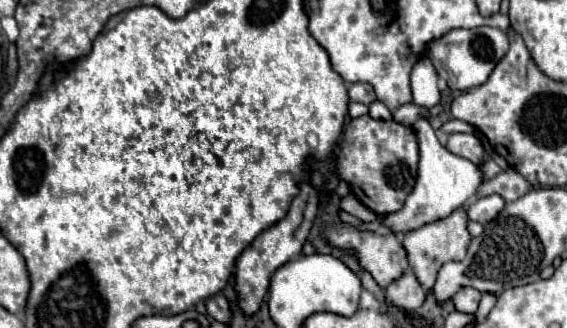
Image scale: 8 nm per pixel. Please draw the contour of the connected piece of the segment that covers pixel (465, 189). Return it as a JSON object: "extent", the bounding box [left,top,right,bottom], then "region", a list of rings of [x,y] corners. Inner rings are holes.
{"extent":[381,118,483,234],"region":[[[419,118],[413,124],[413,130],[417,132],[417,138],[419,138],[419,156],[421,156],[419,176],[417,176],[417,184],[415,184],[413,192],[409,194],[409,198],[405,200],[403,208],[399,212],[387,214],[381,222],[393,234],[405,234],[405,232],[417,230],[425,224],[447,218],[455,208],[465,206],[469,200],[473,200],[479,184],[483,182],[483,172],[479,166],[475,166],[473,162],[469,162],[461,156],[451,154],[447,148],[443,148],[439,144],[435,130],[431,128],[427,118]]]}

